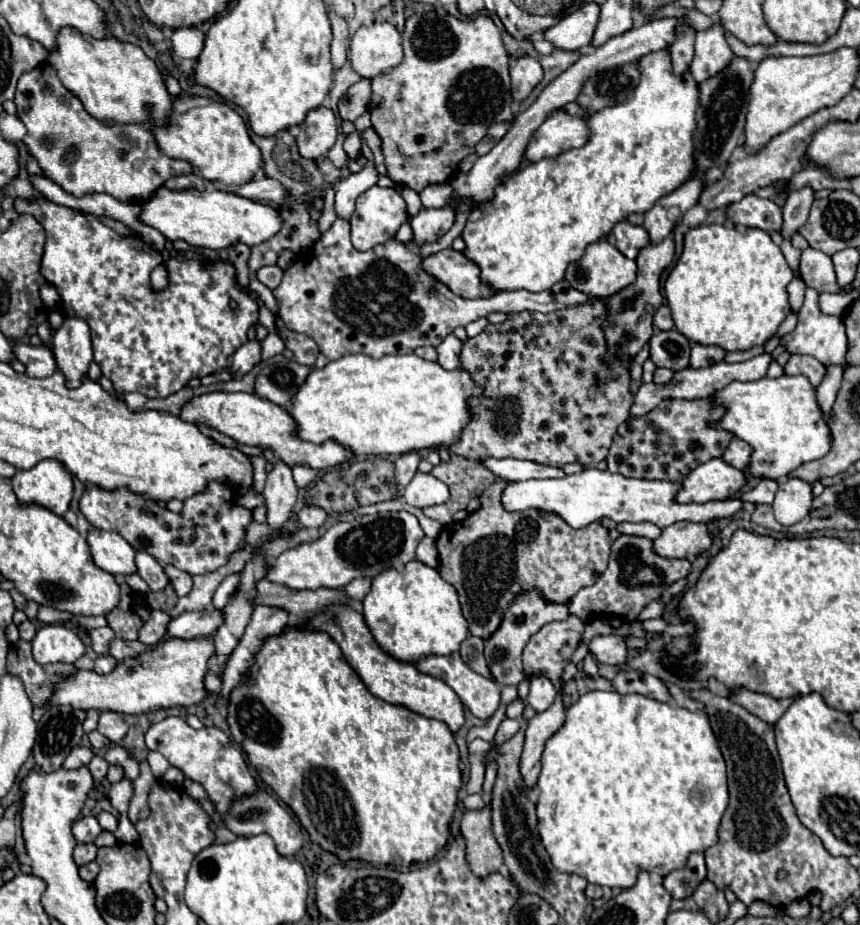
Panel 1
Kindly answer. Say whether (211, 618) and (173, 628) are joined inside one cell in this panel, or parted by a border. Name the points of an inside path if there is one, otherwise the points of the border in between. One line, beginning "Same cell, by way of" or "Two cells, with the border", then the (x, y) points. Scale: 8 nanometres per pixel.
Same cell, by way of (192, 621)

